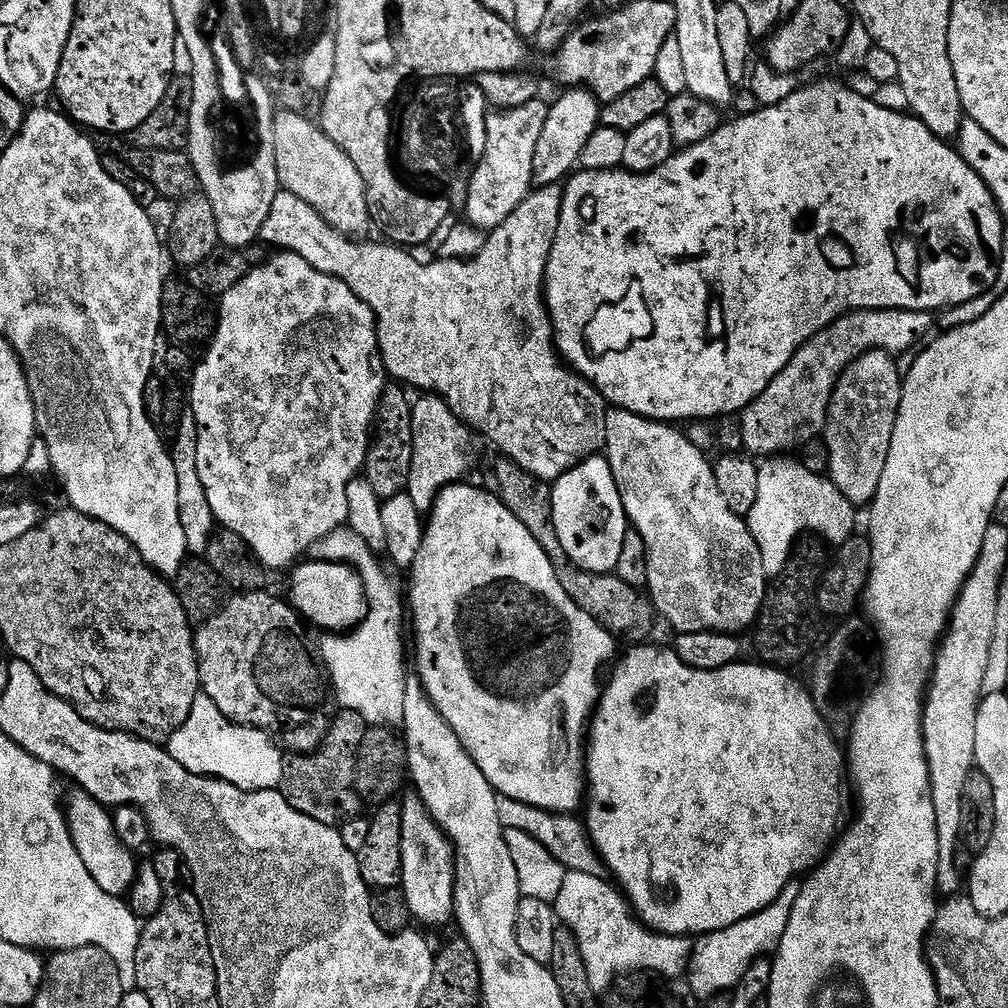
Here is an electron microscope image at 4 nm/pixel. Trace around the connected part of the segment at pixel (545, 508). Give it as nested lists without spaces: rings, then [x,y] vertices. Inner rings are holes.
[[[500,458],[500,461],[494,465],[494,471],[498,476],[500,500],[511,510],[514,518],[518,518],[518,522],[522,522],[522,526],[526,526],[526,530],[530,530],[530,534],[534,534],[534,542],[538,542],[538,546],[542,546],[542,550],[546,550],[546,558],[550,558],[550,566],[554,566],[554,574],[558,574],[558,582],[562,582],[562,590],[566,590],[566,594],[570,594],[570,598],[574,598],[574,602],[578,606],[582,606],[582,610],[586,610],[586,614],[593,616],[606,631],[612,633],[613,637],[625,636],[626,639],[632,640],[628,642],[647,641],[644,639],[651,634],[656,620],[658,624],[658,613],[653,608],[651,599],[641,589],[626,586],[626,582],[622,582],[622,578],[618,578],[614,574],[587,572],[570,559],[566,550],[562,550],[562,542],[558,542],[558,530],[554,526],[554,514],[552,513],[551,487],[507,458]]]

